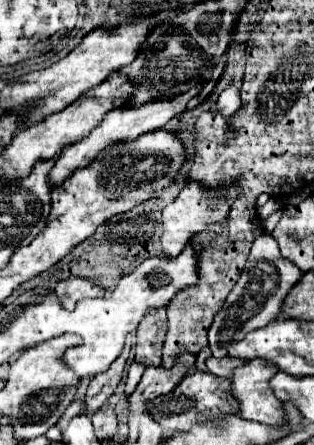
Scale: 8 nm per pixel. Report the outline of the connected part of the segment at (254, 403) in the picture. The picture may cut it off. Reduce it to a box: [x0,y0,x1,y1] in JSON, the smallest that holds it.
[232,358,286,426]

